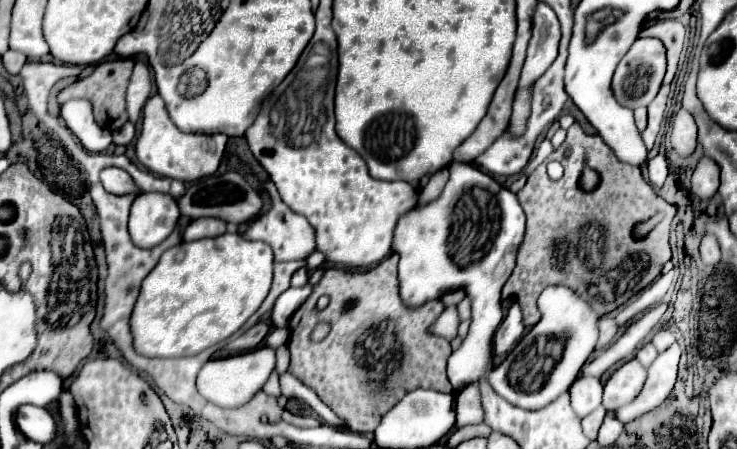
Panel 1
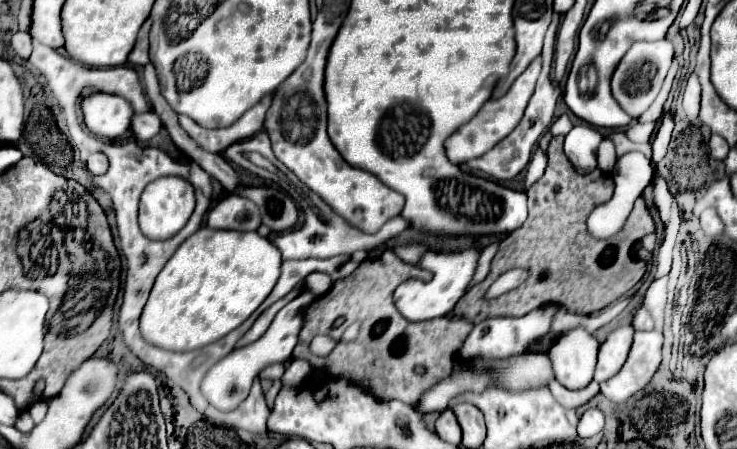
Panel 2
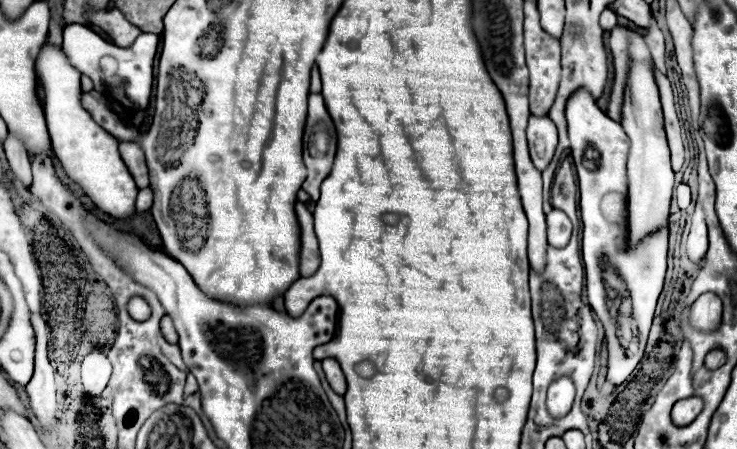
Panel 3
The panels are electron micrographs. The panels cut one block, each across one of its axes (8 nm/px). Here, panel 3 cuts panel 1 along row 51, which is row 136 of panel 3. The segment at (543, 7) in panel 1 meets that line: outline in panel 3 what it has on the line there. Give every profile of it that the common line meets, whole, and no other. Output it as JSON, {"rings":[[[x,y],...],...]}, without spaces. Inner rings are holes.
{"rings":[[[530,116],[528,120],[528,146],[532,162],[538,170],[544,170],[556,150],[558,132],[556,124],[548,116]]]}

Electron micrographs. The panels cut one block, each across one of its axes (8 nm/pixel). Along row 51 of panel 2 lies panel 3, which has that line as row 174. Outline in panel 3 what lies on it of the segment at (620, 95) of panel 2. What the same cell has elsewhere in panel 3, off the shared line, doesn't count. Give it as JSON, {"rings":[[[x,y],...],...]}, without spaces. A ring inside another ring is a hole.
{"rings":[[[630,32],[630,76],[626,84],[624,100],[624,118],[622,126],[630,138],[630,156],[628,156],[628,226],[630,226],[630,244],[636,244],[650,232],[662,228],[668,218],[670,196],[674,190],[674,172],[670,168],[670,150],[666,144],[666,134],[662,126],[662,108],[658,98],[658,86],[652,74],[650,52],[638,32]]]}

